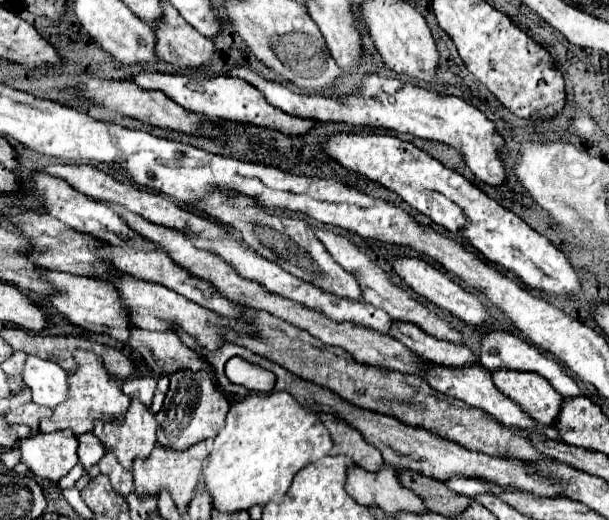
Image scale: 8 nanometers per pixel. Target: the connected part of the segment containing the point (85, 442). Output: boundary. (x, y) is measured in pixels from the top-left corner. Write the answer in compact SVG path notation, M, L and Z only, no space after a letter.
M92 432L80 434L78 442L80 442L80 448L78 448L80 464L88 470L92 464L100 462L100 458L104 456L104 446L102 446L102 442L98 442L98 438Z

